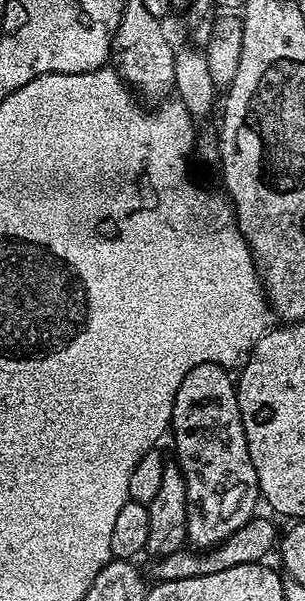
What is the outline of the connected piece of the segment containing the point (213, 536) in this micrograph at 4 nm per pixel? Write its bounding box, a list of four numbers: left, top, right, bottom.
[170,363,260,551]

